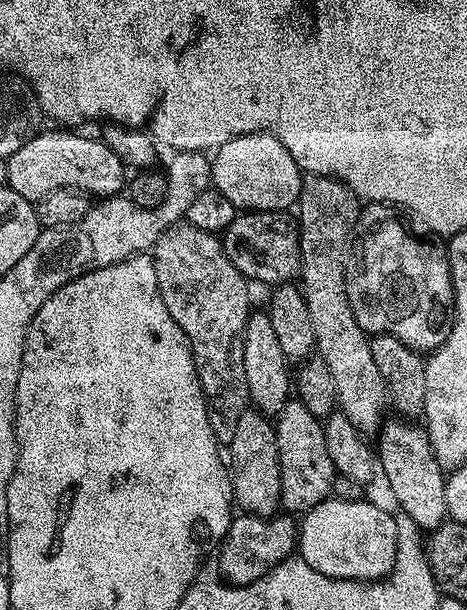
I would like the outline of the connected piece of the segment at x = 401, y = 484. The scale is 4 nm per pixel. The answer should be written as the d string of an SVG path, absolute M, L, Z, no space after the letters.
M402 417L395 418L387 418L376 436L376 458L380 475L383 480L386 478L395 501L403 505L400 507L401 514L412 517L419 529L429 533L448 519L444 501L446 475L436 461L425 430L419 424L417 427L414 421L407 421Z

